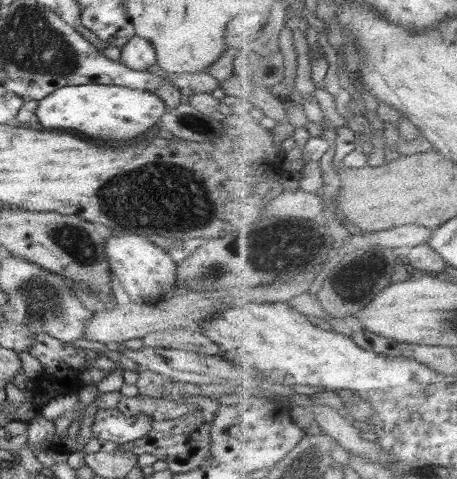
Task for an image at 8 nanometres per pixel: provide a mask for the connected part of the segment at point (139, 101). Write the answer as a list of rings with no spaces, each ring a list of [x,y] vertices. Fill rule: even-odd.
[[[114,84],[66,85],[38,101],[34,119],[46,129],[66,132],[72,129],[90,139],[100,139],[108,145],[116,145],[114,141],[126,141],[138,137],[140,133],[154,133],[160,116],[166,113],[167,108],[158,95],[146,90]]]

